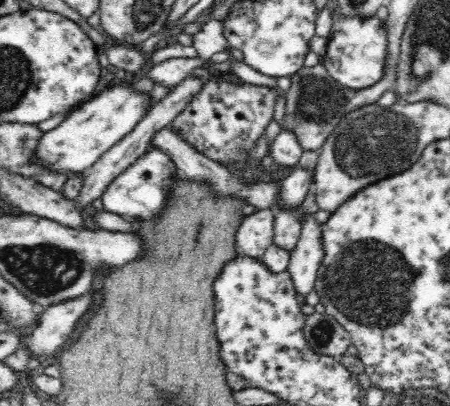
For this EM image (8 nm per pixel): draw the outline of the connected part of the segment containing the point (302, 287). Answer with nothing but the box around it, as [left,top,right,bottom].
[286,210,323,295]

